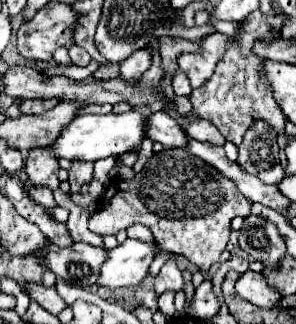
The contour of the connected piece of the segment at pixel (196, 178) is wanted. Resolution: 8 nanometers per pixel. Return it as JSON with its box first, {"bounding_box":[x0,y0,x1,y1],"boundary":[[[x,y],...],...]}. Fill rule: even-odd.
{"bounding_box":[90,147,250,271],"boundary":[[[166,147],[164,151],[156,153],[146,167],[134,175],[134,179],[120,179],[118,185],[112,183],[106,189],[106,197],[102,199],[100,211],[90,219],[90,231],[98,235],[116,235],[122,229],[128,229],[134,223],[146,225],[154,237],[156,243],[172,253],[180,253],[188,257],[194,265],[200,267],[200,271],[208,271],[212,263],[220,259],[220,253],[224,251],[230,235],[230,221],[238,215],[250,215],[250,201],[236,189],[236,185],[228,179],[224,179],[216,169],[200,161],[198,157],[188,155],[184,147]]]}

